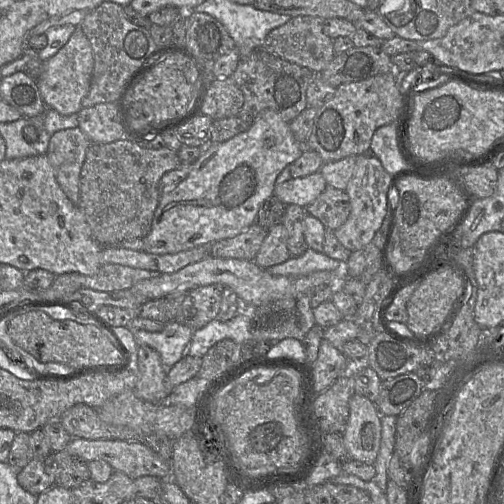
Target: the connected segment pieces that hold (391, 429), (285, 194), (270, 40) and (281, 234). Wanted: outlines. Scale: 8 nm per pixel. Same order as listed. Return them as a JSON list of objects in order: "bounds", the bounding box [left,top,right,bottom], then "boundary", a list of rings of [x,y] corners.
[{"bounds":[372,416,397,491],"boundary":[[[381,416],[381,442],[377,458],[373,464],[376,475],[372,479],[382,491],[388,483],[387,468],[395,447],[395,429],[397,416]]]},{"bounds":[273,171,327,208],"boundary":[[[317,171],[301,178],[291,178],[275,185],[273,195],[284,205],[298,205],[302,208],[313,202],[326,188],[327,183]]]},{"bounds":[260,16,335,74],"boundary":[[[314,16],[291,17],[288,22],[272,29],[266,35],[260,49],[291,63],[306,67],[315,74],[320,73],[335,56],[333,40],[323,32],[324,20]]]},{"bounds":[253,223,290,269],"boundary":[[[281,223],[268,229],[253,261],[263,269],[287,261],[290,254],[287,249],[286,238],[287,231]]]}]

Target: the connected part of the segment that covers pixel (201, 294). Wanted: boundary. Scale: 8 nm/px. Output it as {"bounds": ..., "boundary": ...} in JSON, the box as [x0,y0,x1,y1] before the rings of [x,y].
{"bounds":[174,284,224,330],"boundary":[[[211,284],[190,290],[178,308],[174,321],[192,330],[204,327],[216,319],[224,288],[221,284]]]}

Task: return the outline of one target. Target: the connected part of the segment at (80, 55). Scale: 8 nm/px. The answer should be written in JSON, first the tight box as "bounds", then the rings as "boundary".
{"bounds":[36,26,94,115],"boundary":[[[77,26],[68,42],[60,51],[43,61],[42,72],[36,79],[41,97],[48,109],[55,109],[61,115],[77,114],[82,107],[82,100],[89,93],[94,68],[94,55],[90,41]]]}

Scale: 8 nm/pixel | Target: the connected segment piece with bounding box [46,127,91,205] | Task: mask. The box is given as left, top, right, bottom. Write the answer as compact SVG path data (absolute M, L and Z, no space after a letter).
M79 127L57 131L49 141L46 155L60 188L74 205L79 204L80 173L90 145Z

